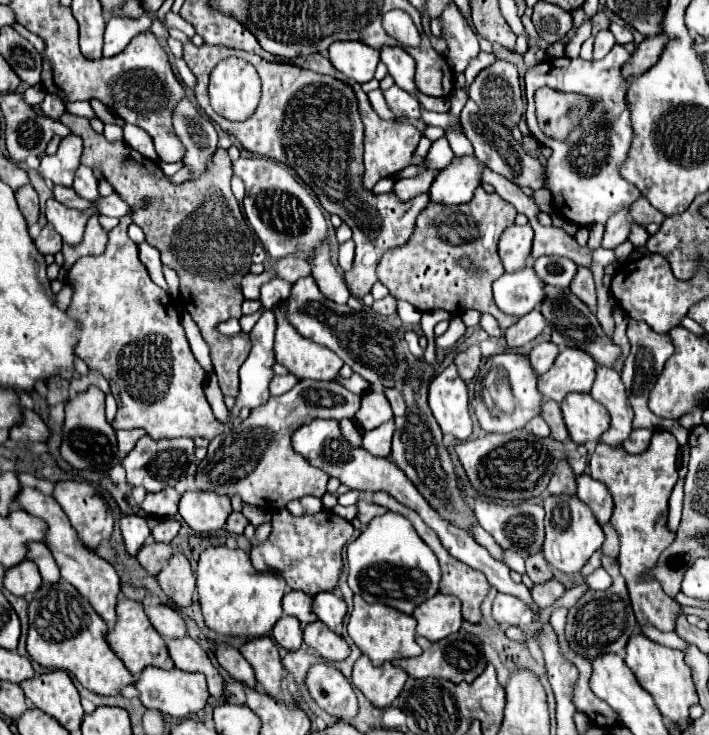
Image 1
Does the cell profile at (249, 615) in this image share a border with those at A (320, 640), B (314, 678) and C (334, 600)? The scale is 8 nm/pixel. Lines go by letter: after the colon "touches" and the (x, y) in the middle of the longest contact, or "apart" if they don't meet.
A: apart
B: apart
C: apart

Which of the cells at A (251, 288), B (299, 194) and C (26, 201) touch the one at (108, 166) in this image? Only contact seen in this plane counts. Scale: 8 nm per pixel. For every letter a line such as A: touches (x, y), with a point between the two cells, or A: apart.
A: touches (240, 286)
B: touches (248, 223)
C: apart

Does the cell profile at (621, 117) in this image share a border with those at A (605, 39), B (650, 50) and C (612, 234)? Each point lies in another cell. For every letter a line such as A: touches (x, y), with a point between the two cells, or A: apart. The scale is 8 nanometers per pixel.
A: touches (605, 55)
B: touches (623, 67)
C: touches (614, 212)

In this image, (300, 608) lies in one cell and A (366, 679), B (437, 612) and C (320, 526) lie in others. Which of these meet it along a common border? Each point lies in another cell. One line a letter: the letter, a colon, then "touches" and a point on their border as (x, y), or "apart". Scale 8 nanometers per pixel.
A: apart
B: apart
C: touches (301, 590)

